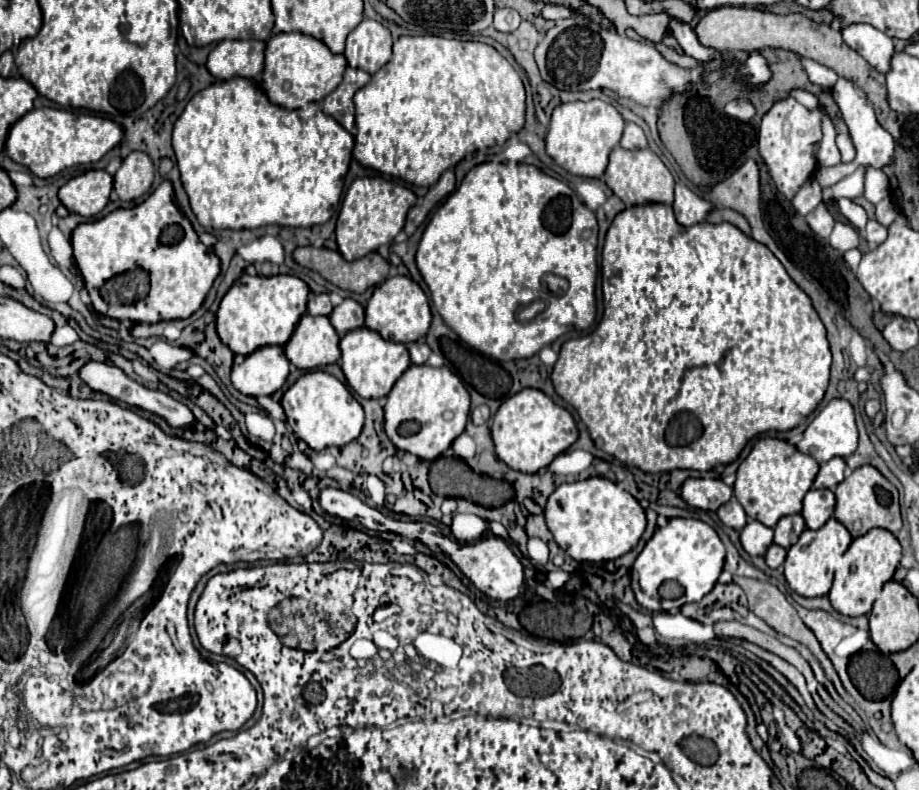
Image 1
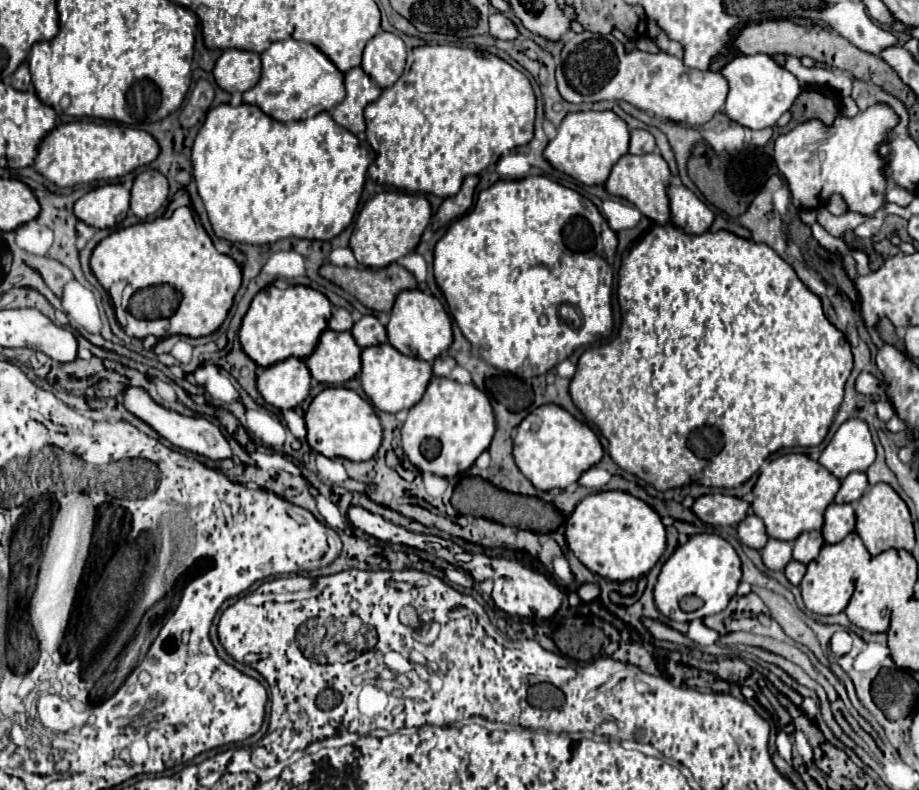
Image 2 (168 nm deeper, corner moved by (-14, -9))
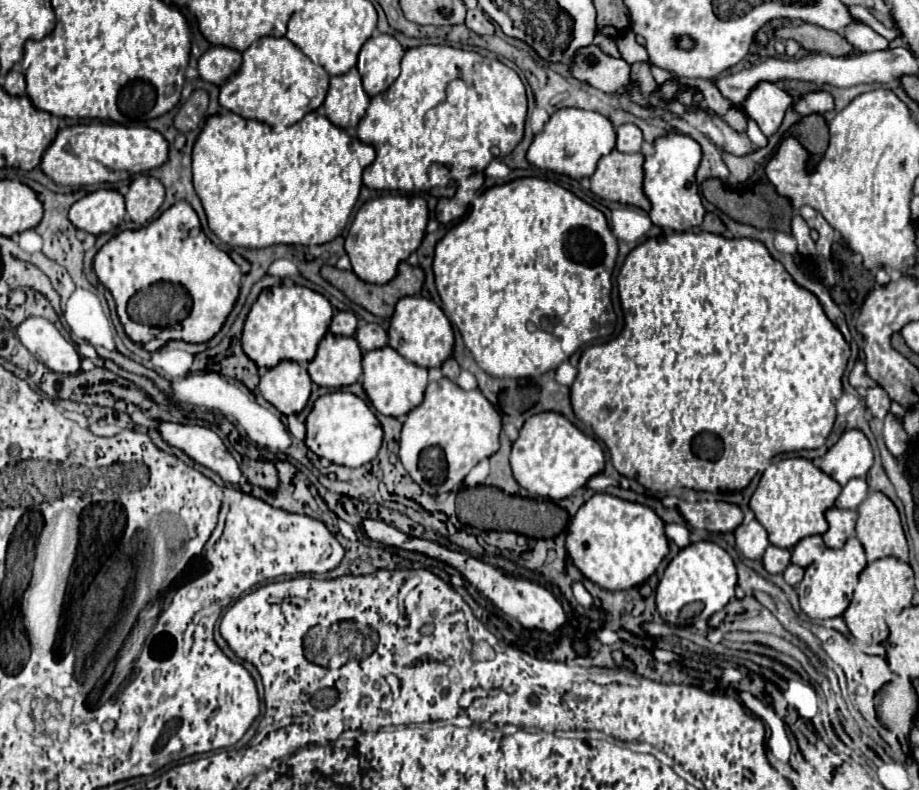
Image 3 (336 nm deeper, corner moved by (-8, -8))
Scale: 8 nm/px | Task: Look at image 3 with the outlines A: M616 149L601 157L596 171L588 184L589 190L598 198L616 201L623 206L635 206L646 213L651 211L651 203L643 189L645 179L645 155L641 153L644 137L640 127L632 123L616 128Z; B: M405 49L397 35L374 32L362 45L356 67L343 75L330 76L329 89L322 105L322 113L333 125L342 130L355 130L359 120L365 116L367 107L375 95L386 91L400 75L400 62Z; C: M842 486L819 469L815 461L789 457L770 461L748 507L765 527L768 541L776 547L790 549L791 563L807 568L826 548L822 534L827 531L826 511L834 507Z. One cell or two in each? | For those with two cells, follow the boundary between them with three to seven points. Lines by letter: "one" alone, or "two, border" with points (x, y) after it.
A: two, border (616, 150), (628, 153), (640, 152)
B: two, border (356, 67), (362, 86), (371, 97)
C: two, border (821, 535), (809, 534), (801, 538), (791, 549)

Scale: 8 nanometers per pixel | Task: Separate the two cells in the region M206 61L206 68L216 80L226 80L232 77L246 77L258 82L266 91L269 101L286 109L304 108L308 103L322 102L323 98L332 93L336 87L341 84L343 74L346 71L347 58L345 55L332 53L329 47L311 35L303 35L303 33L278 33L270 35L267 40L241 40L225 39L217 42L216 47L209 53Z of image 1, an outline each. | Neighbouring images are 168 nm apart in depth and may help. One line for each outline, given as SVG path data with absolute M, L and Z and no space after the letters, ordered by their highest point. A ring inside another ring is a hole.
M297 32L270 35L266 40L263 61L265 68L262 68L258 85L265 89L271 103L286 109L304 108L308 103L320 104L341 84L348 67L345 55L332 53L323 41Z
M225 39L209 53L206 68L216 80L246 77L258 82L265 68L265 47L266 40Z

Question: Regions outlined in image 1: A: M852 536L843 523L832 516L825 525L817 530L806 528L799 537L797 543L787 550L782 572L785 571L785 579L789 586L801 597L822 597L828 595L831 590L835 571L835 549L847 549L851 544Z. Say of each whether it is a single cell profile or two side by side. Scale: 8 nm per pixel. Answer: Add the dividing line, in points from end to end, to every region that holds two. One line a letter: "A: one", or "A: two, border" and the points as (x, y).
A: one

